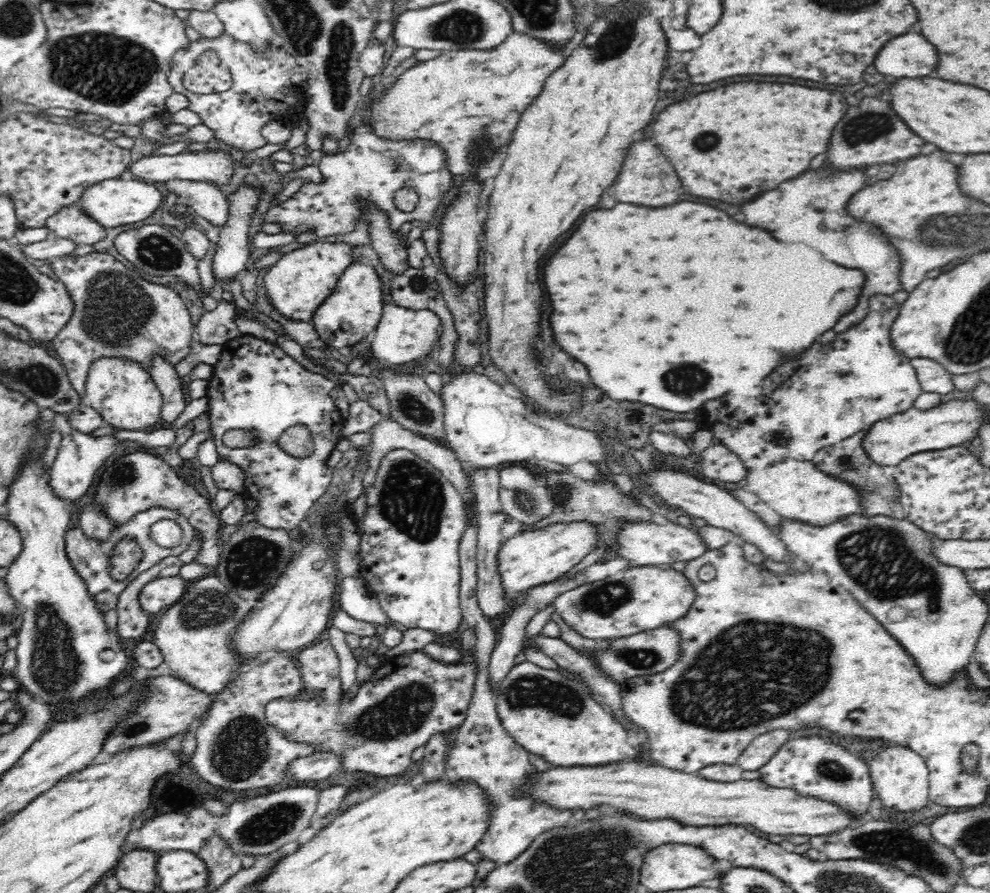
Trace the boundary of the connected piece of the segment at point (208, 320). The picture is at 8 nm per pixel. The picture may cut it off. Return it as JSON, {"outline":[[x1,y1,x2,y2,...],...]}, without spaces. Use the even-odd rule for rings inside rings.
{"outline":[[236,298,230,302,226,299,218,302,218,307,212,312,206,312,200,318,199,323,196,326,196,331,200,334,200,341,204,344,226,344,229,340,239,338,241,333,238,330,237,324,235,323,235,312,236,312]]}

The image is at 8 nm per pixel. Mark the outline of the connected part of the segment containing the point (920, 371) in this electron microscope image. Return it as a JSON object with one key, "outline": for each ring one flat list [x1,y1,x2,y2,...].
{"outline":[[912,358,911,363,924,391,937,392,943,395,955,390,952,374,946,371,944,366,941,366,938,362,926,358]]}

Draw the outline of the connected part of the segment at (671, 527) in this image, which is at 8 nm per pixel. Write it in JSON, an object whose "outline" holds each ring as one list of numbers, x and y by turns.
{"outline":[[659,520,655,522,636,522,636,524,624,524,622,530,616,534,616,550,613,555,624,557,627,562,636,565,661,565,666,566,672,562,690,562,700,558,710,550,695,528,678,525,671,520]]}

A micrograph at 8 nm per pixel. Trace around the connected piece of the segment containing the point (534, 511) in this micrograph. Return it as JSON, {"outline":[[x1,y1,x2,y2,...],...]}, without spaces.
{"outline":[[525,464,499,467,500,500,502,510,524,525,534,524,548,514,550,488,526,470]]}

